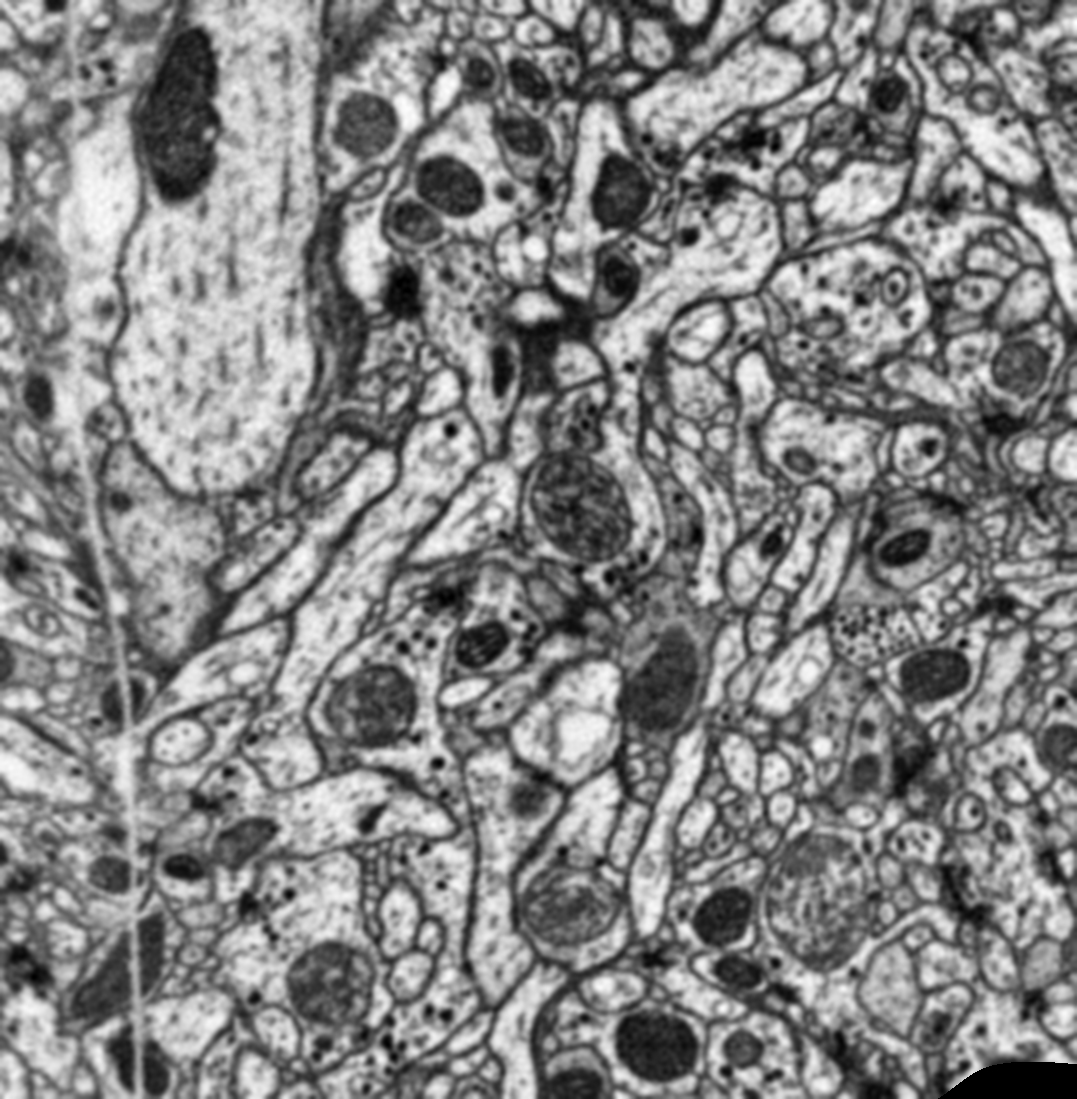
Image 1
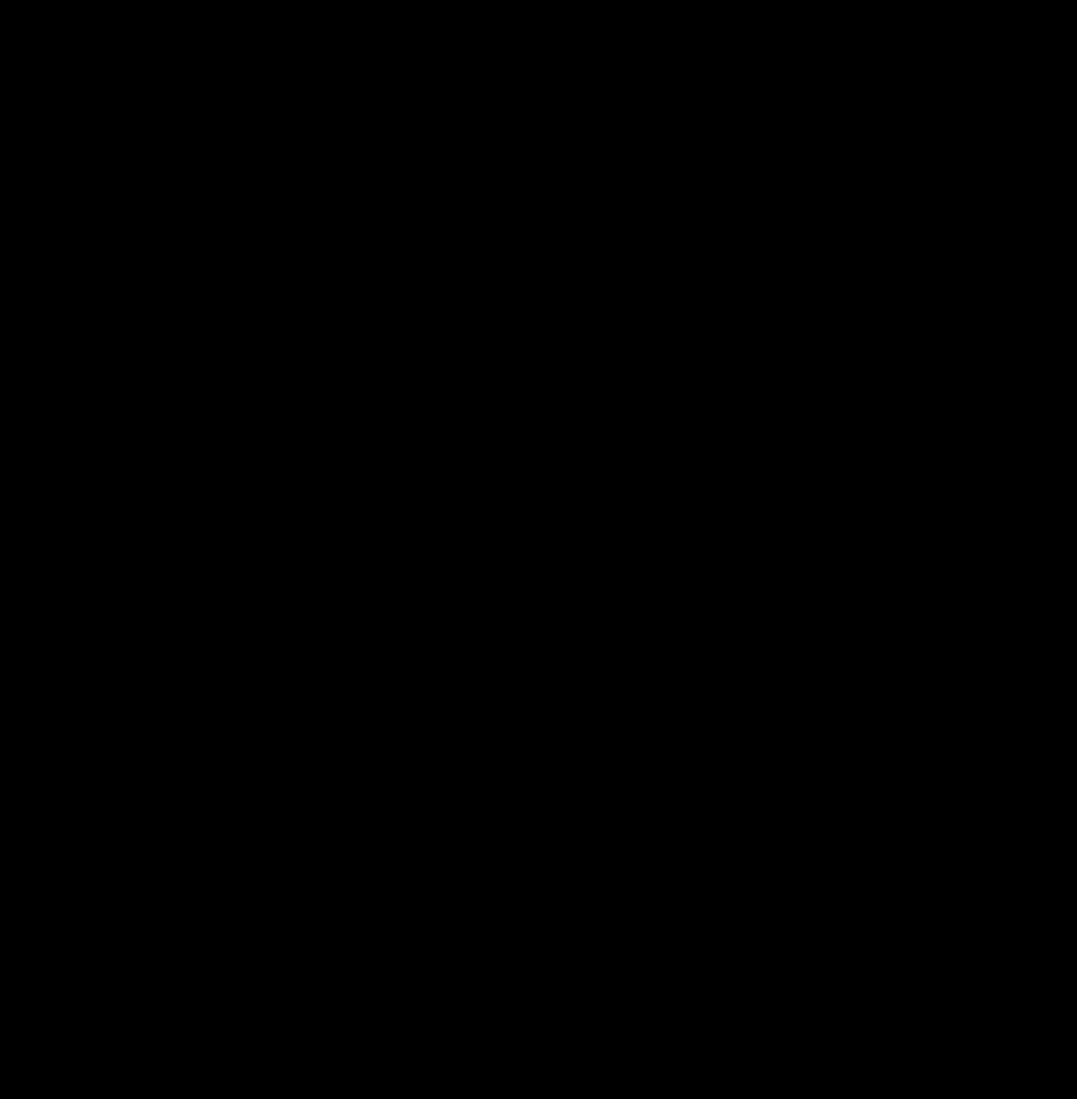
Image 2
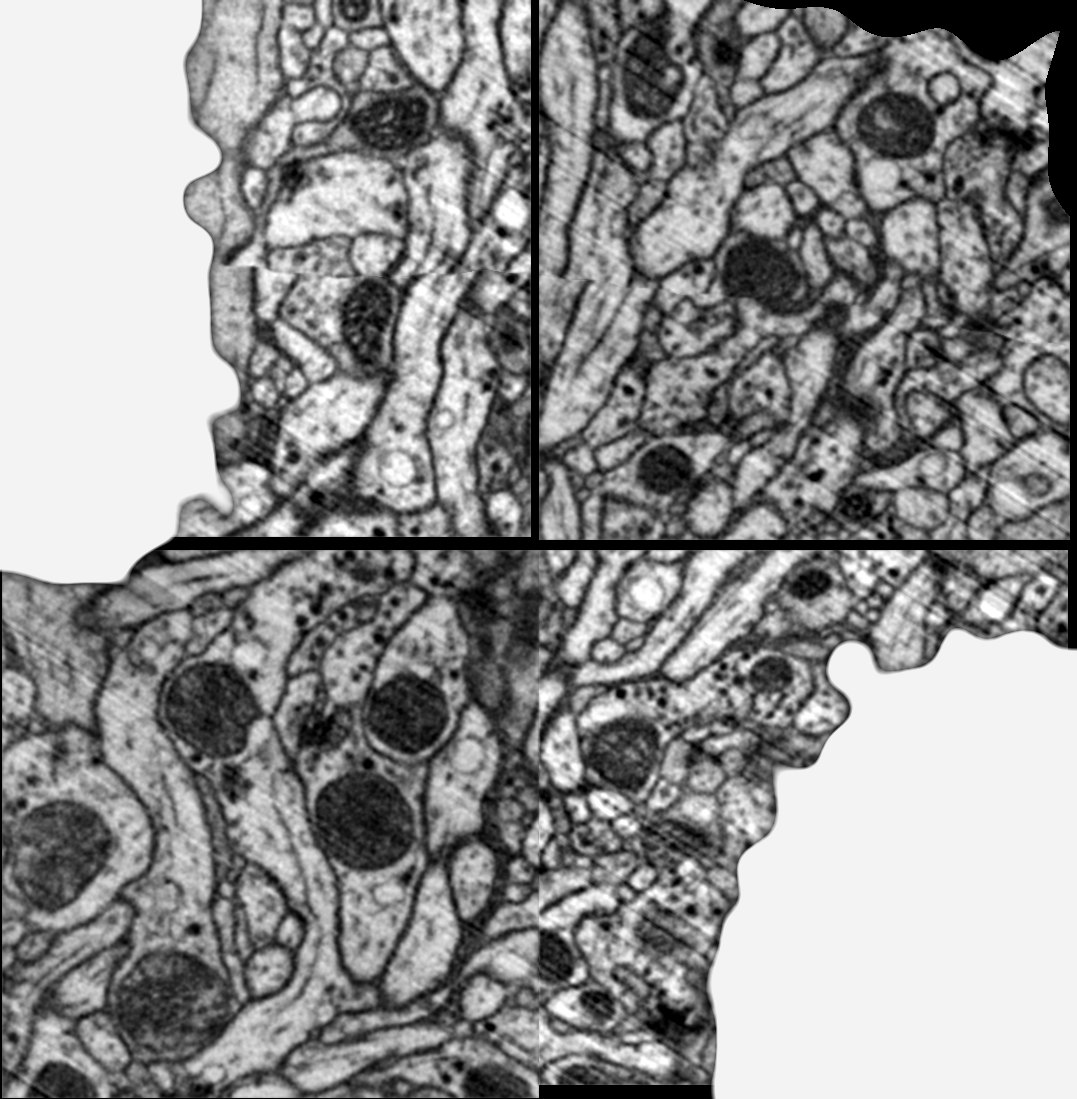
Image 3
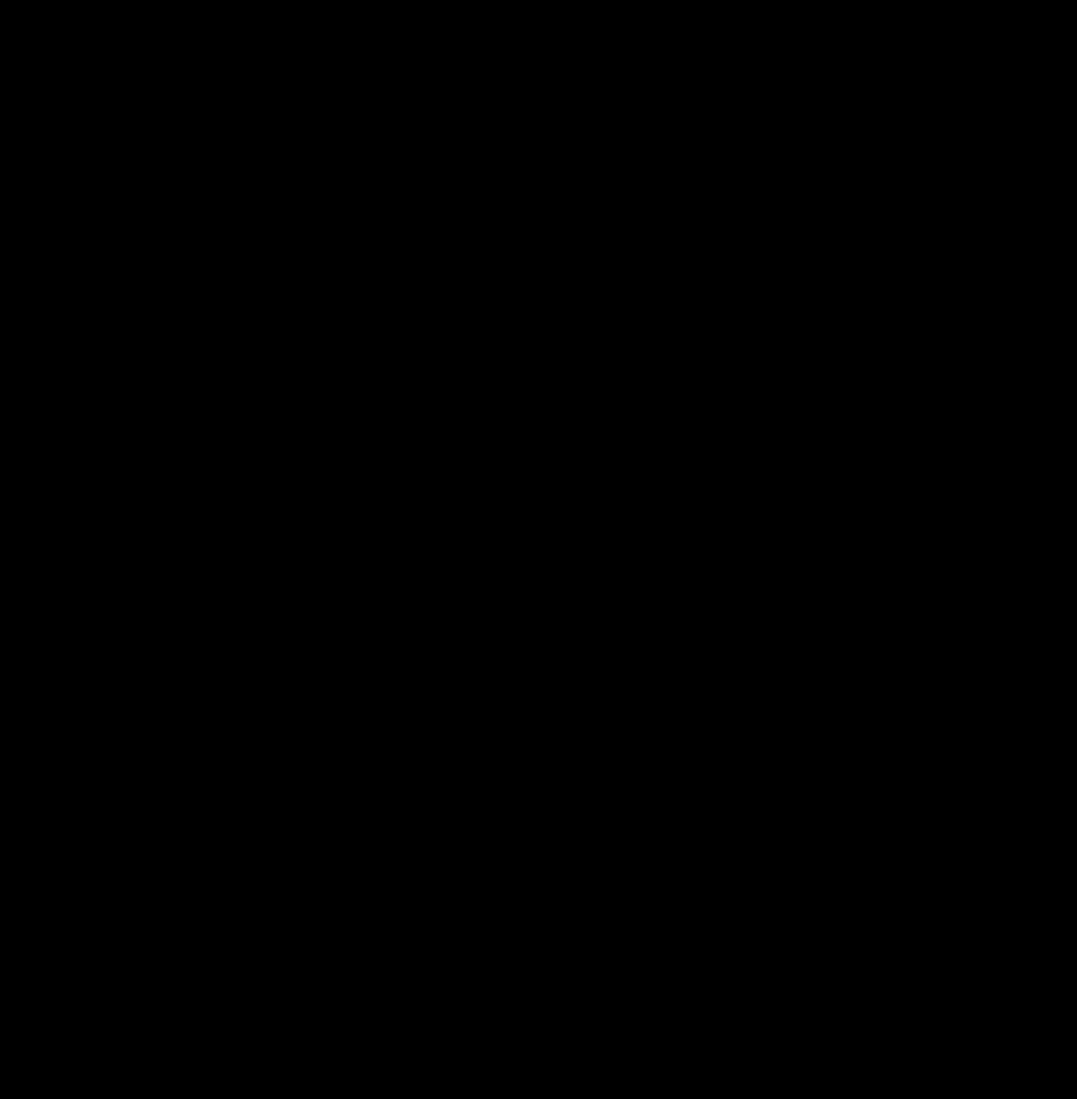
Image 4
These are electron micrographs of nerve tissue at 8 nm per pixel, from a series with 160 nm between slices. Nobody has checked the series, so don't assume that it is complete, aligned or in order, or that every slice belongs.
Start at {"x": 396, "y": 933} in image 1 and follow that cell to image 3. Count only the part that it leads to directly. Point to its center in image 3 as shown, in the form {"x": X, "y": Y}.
{"x": 264, "y": 903}

